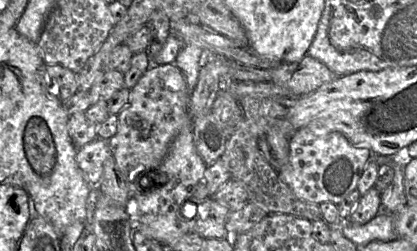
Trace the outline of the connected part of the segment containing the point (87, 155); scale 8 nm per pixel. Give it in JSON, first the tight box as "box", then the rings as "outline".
{"box":[76,138,112,186],"outline":[[[96,138],[77,149],[76,162],[88,182],[97,186],[103,175],[105,161],[112,156],[109,142]]]}

